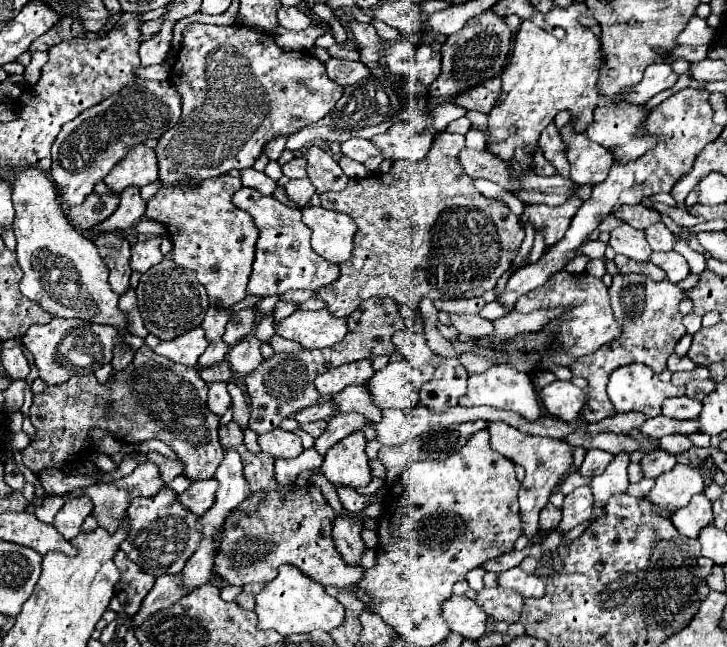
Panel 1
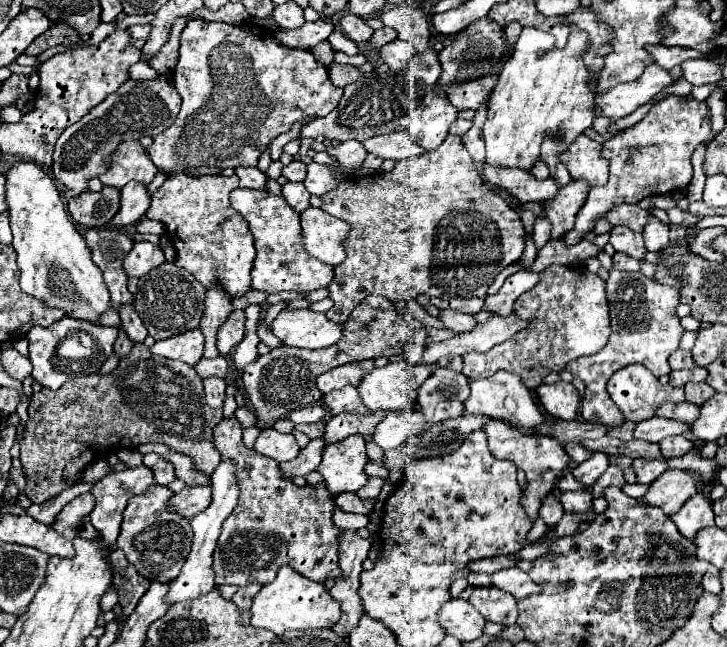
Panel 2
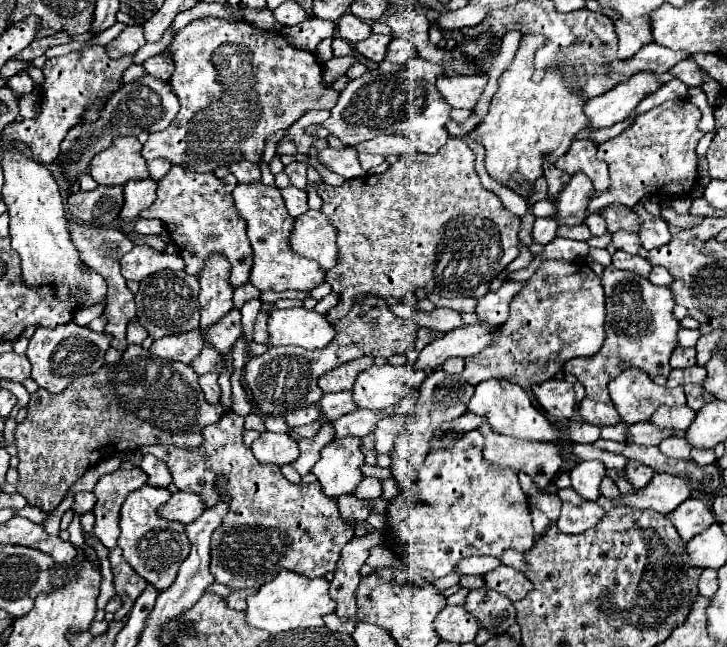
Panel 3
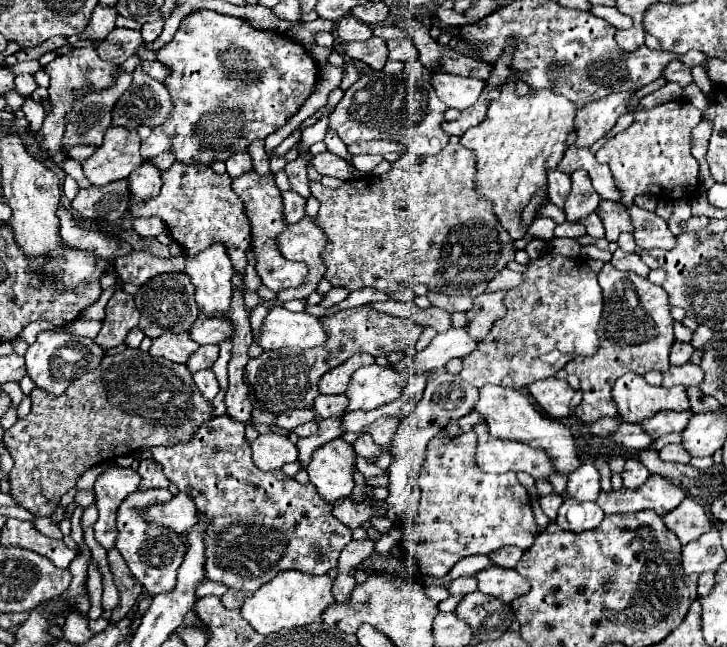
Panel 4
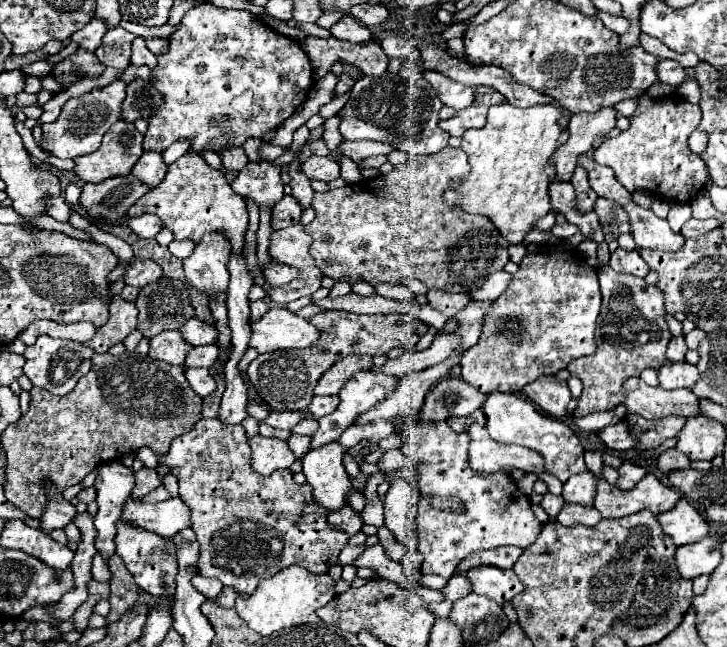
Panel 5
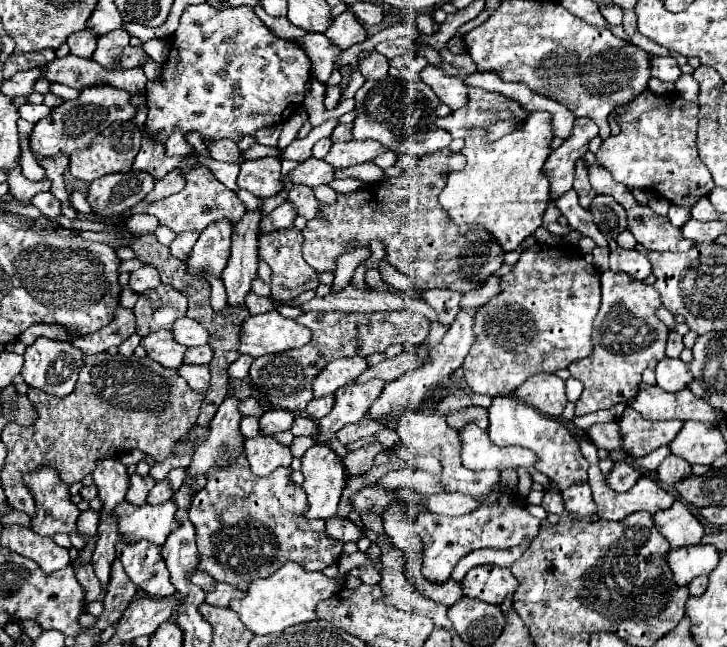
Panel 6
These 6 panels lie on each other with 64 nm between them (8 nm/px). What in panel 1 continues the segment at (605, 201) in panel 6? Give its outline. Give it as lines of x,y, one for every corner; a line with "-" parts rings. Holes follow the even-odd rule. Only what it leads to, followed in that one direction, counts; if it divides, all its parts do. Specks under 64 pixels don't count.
642,204
614,208
612,214
620,216
626,224
630,224
632,228
638,228
638,230
646,230
646,228
650,228
652,224
662,222
662,216
660,216
656,210
646,208
646,206
642,206

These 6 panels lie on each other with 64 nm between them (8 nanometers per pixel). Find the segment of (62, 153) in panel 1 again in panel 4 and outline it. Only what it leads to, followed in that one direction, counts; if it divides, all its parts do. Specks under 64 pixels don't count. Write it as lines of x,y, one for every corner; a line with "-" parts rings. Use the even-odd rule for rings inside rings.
140,66
134,70
134,80
130,84
130,88
118,98
118,102
112,108
112,124
110,128
126,128
126,130
138,130
140,126
148,126
148,128
156,128
162,126
170,114
174,110
174,102
166,90
166,86
154,78
150,78
-
72,146
66,152
66,158
72,158
76,162
84,162
86,158
90,158
94,152
98,150
98,146

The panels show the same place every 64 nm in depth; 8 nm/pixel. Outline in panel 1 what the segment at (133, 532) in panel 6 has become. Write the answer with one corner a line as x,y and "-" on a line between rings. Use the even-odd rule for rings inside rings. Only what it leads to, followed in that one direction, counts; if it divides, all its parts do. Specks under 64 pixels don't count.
216,478
200,480
196,484
190,484
190,488
186,492
178,494
178,500
190,512
194,512
196,516
202,516
216,502
216,490
218,490
218,480

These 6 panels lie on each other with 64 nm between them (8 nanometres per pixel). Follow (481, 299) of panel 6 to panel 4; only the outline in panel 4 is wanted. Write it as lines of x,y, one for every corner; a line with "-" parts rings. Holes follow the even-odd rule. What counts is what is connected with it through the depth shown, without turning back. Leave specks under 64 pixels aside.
504,268
502,272
498,272
490,284
488,284
488,292
496,292
496,290
508,290
518,286
524,280
524,272
514,272
510,268

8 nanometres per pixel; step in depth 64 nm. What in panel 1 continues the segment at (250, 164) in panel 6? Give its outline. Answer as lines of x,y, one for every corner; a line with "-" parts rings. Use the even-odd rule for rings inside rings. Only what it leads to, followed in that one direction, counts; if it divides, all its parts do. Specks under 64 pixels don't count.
240,188
232,202
248,210
254,218
254,224
260,230
258,242
256,242
256,258
252,264
250,282
246,288
246,294
254,296
278,296
286,290
300,288
300,290
316,290
320,286
326,286
334,282
340,276
340,266
328,262
320,254
316,254
310,246
310,228
302,222
302,212
296,208
288,208
282,202
278,202
274,196
264,196
256,192
254,188

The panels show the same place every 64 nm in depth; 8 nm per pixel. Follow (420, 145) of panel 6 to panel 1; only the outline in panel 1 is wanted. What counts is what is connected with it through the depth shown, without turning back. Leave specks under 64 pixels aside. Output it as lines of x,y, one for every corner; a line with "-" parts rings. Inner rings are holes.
386,72
380,78
368,76
352,86
346,86
342,98
336,102
332,112
328,112
328,116
324,116
316,124
304,126
302,130
290,134
286,148
302,150
304,146
308,146
314,140
324,140
328,144
332,144
332,142
342,144
344,140
350,140
352,136
370,140
376,134
386,132
392,124
402,122
402,120
408,120
412,124
412,128
416,128
418,132
420,132
420,128
432,128
436,134
440,134
446,130
446,126
450,122
458,120
460,116
464,116
468,112
466,108
456,106
456,104
440,104
434,110
426,112
426,92
428,90
424,84
412,82
404,76
392,76
390,72

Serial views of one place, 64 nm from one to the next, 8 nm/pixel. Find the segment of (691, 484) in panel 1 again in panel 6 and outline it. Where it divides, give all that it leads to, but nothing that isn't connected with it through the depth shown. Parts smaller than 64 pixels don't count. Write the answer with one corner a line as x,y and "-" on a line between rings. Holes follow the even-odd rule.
598,466
588,468
588,482
592,486
594,502
598,506
598,516
604,520
624,520
632,512
646,510
656,514
666,510
676,500
674,494
662,490
652,476
642,476
628,492
614,492

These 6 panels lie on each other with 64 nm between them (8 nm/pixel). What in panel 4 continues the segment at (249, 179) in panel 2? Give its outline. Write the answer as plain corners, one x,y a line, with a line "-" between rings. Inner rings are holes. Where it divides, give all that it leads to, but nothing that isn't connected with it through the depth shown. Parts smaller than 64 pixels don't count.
250,154
248,156
232,156
232,160
226,160
226,170
228,170
228,174
232,178
252,172
254,170
254,164
252,164

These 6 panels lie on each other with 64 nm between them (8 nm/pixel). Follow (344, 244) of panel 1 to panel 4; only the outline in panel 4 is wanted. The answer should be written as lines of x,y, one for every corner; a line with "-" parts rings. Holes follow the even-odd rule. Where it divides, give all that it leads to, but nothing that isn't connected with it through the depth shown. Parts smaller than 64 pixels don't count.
304,216
300,222
290,224
280,234
278,244
288,260
306,262
310,266
310,274
308,274
308,280
304,282
304,286
278,292
278,300
286,302
286,300
310,296
326,272
326,264
322,258
322,254
326,252
326,246
328,246
326,230
316,224
314,216

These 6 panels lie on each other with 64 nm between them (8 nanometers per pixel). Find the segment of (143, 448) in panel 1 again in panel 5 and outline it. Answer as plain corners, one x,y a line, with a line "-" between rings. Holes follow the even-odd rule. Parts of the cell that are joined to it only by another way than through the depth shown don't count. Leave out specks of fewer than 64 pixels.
204,418
204,420
200,420
196,424
196,428
192,428
192,432
176,438
166,454
158,454
158,462
162,462
164,466
168,466
170,474
174,474
178,478
180,498
186,500
186,504
192,510
192,530
196,532
196,538
200,542
200,560
198,560
200,574
206,576
206,578
216,578
224,586
230,586
230,588
234,588
240,594
252,594
260,580
266,580
266,578
274,576
276,572
280,572
282,568
288,568
288,566
302,566
302,568
306,568
306,570
310,570
314,574
326,574
330,566
338,564
338,554
348,544
350,536
344,530
340,530
340,528
336,528
336,526
332,526
328,522
328,510
322,508
320,504
316,504
316,500
312,496
312,488
308,484
296,484
292,480
292,472
290,470
276,470
270,476
260,476
258,472
252,472
248,438
246,438
246,432
244,432
244,428
240,424
232,426
232,424
224,424
220,418

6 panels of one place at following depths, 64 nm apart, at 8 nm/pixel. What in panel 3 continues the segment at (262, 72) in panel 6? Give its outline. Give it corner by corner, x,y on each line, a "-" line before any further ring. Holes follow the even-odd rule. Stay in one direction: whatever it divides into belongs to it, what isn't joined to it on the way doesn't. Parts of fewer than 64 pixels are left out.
218,18
192,20
182,28
170,44
176,70
170,78
172,92
180,100
180,112
172,124
156,134
150,134
142,148
146,160
168,160
170,164
184,166
188,172
214,172
220,166
250,160
260,162
266,138
278,130
290,128
300,116
310,110
332,110
340,92
324,82
322,64
308,50
290,46
278,32
256,28
248,22
228,22

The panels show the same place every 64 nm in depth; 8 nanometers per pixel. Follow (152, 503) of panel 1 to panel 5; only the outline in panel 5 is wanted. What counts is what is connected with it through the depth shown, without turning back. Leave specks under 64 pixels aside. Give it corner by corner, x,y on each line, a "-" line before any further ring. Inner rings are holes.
160,486
160,488
156,488
156,490
152,490
150,494
146,494
146,496
142,496
140,498
140,502
162,502
162,500
168,500
170,498
170,494
168,494
168,490
164,488
164,486
-
118,520
116,522
116,554
124,560
126,568
132,572
136,584
152,596
172,596
176,590
176,576
178,576
178,560
176,560
176,544
170,538
144,530
136,524

